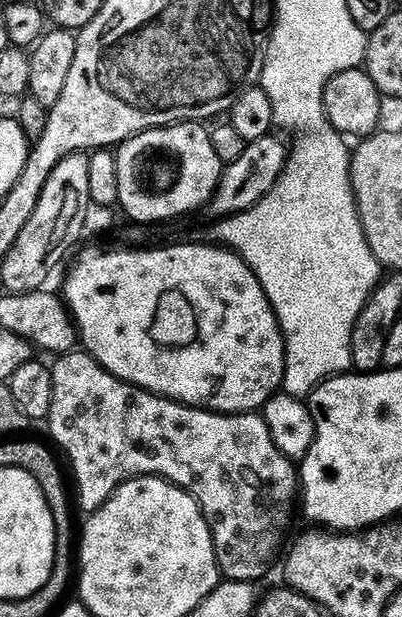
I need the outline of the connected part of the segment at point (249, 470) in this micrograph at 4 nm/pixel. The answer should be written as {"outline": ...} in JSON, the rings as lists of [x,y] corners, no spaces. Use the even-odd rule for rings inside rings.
{"outline":[[[86,351],[56,356],[51,365],[51,374],[53,375],[53,407],[49,411],[45,425],[46,428],[51,428],[52,439],[63,448],[62,456],[64,458],[67,456],[71,460],[71,469],[75,472],[75,485],[79,488],[78,508],[80,505],[87,515],[96,513],[115,494],[115,490],[120,489],[127,481],[134,481],[137,477],[162,477],[163,480],[193,495],[193,499],[197,499],[211,528],[220,574],[229,581],[259,583],[259,580],[270,571],[271,564],[274,563],[275,556],[278,555],[279,548],[282,547],[283,540],[291,529],[291,520],[294,519],[295,513],[297,517],[297,502],[301,497],[301,482],[296,462],[288,459],[279,450],[277,443],[273,443],[273,435],[263,422],[262,416],[255,413],[208,413],[205,409],[194,409],[192,405],[182,405],[167,397],[159,397],[156,393],[150,393],[117,379],[112,373],[105,371],[105,367],[101,367],[101,363],[97,363],[97,359],[93,359]]]}

